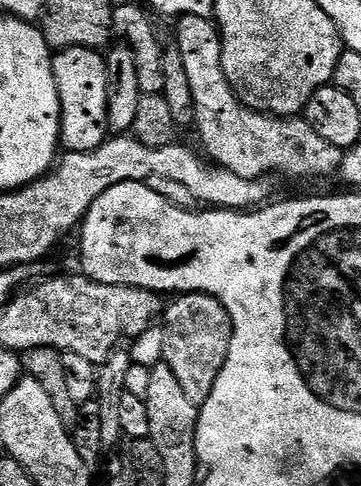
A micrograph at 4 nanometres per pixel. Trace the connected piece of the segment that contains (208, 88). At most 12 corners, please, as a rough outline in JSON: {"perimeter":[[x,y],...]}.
{"perimeter":[[184,37],[203,152],[244,179],[328,177],[307,119],[240,100],[219,48]]}

